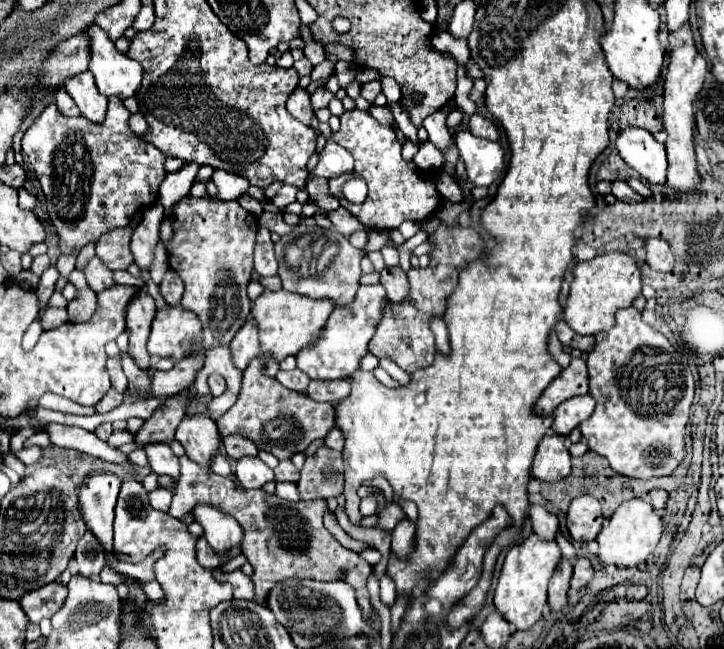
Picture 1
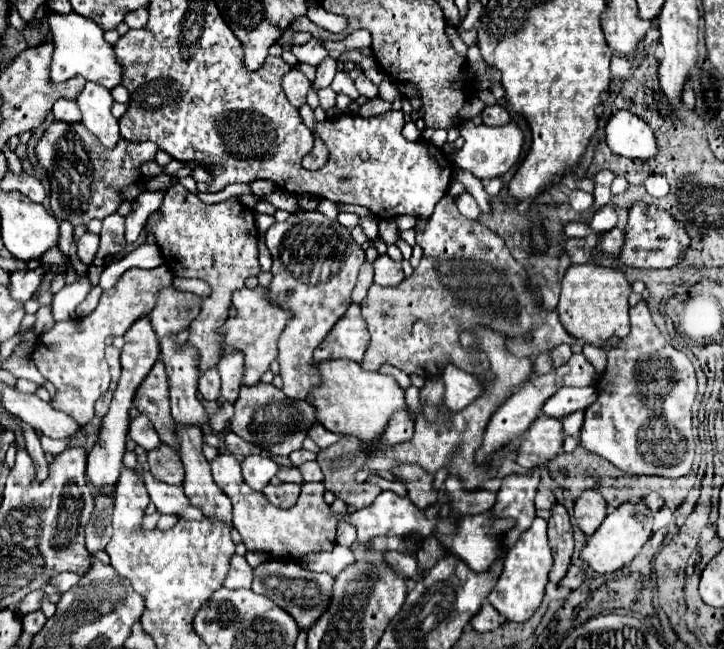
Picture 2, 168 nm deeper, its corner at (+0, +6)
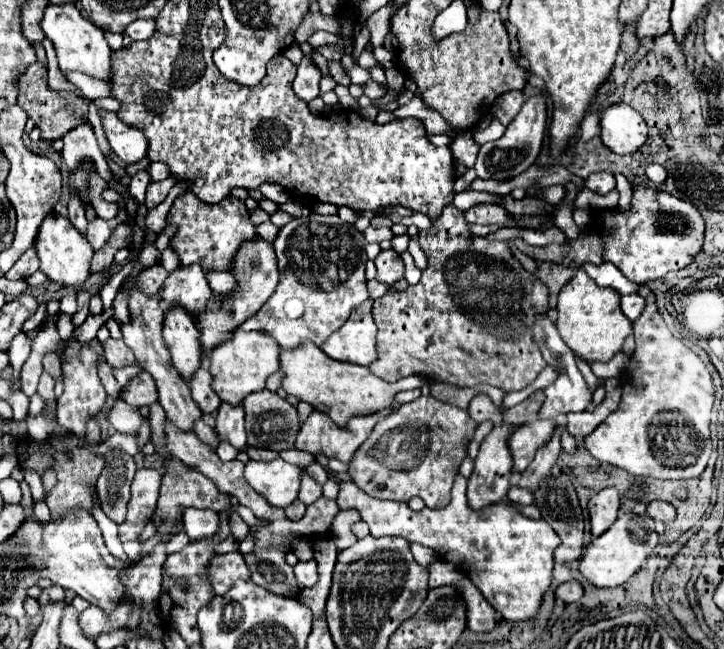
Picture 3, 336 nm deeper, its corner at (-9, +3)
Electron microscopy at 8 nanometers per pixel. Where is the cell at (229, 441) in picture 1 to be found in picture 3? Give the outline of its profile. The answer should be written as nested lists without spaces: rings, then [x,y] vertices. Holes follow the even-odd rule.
[[[253,447],[247,449],[247,455],[253,461],[271,461],[271,459],[279,457],[279,453],[275,453],[275,451],[269,451],[269,449],[253,449]]]

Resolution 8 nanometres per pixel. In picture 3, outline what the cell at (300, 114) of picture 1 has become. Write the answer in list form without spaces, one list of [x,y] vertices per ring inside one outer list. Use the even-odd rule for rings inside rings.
[[[303,55],[299,67],[297,67],[297,77],[293,81],[293,91],[297,97],[303,101],[311,101],[319,95],[319,81],[321,81],[321,71],[315,65],[315,61],[309,55]]]

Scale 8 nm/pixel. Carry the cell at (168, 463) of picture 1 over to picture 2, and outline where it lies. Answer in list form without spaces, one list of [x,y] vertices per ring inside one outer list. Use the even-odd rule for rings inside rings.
[[[138,416],[138,418],[132,418],[130,420],[130,430],[128,430],[128,436],[138,444],[142,446],[146,452],[152,452],[156,448],[162,446],[162,440],[158,436],[158,432],[154,432],[154,426],[150,424],[150,420],[146,420],[146,416]]]

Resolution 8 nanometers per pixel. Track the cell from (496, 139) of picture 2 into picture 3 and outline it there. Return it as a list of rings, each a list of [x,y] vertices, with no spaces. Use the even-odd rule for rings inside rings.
[[[543,95],[529,97],[523,103],[523,107],[517,113],[517,117],[509,123],[505,135],[501,139],[497,139],[497,141],[481,145],[481,151],[479,151],[477,163],[475,163],[477,177],[505,181],[505,179],[513,179],[513,177],[521,175],[523,171],[527,171],[537,161],[537,157],[541,153],[545,131],[547,131],[547,105],[545,105],[545,97]]]

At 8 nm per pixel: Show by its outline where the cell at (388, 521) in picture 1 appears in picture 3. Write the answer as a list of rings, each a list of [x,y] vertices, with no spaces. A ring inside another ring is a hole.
[[[461,473],[455,477],[451,503],[443,509],[425,507],[421,511],[411,511],[407,503],[375,499],[375,537],[403,537],[409,543],[421,543],[435,549],[445,561],[463,569],[467,577],[473,579],[481,595],[489,601],[489,605],[507,621],[525,621],[535,617],[543,595],[551,585],[553,551],[559,545],[559,537],[551,529],[551,525],[543,523],[543,519],[529,519],[521,515],[513,503],[501,501],[501,503],[483,507],[481,511],[469,509],[465,499],[465,477]]]

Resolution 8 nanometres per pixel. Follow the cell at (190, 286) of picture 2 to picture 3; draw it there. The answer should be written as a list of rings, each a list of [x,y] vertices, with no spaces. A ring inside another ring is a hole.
[[[233,332],[233,335],[215,347],[209,353],[209,371],[213,375],[213,391],[221,401],[231,403],[233,407],[241,405],[249,393],[265,389],[265,381],[269,375],[279,371],[279,351],[281,347],[271,339],[271,335],[263,332]]]

